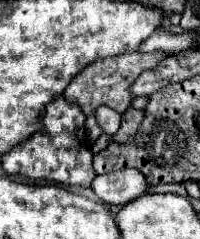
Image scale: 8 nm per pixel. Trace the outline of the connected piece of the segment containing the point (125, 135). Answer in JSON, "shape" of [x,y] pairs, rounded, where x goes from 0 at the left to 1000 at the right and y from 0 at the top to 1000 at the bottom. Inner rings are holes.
{"shape":[[[640,452],[640,460],[610,477],[610,527],[600,527],[600,544],[560,569],[560,594],[620,603],[650,569],[680,561],[680,544],[700,536],[700,510],[710,510],[710,460]]]}

